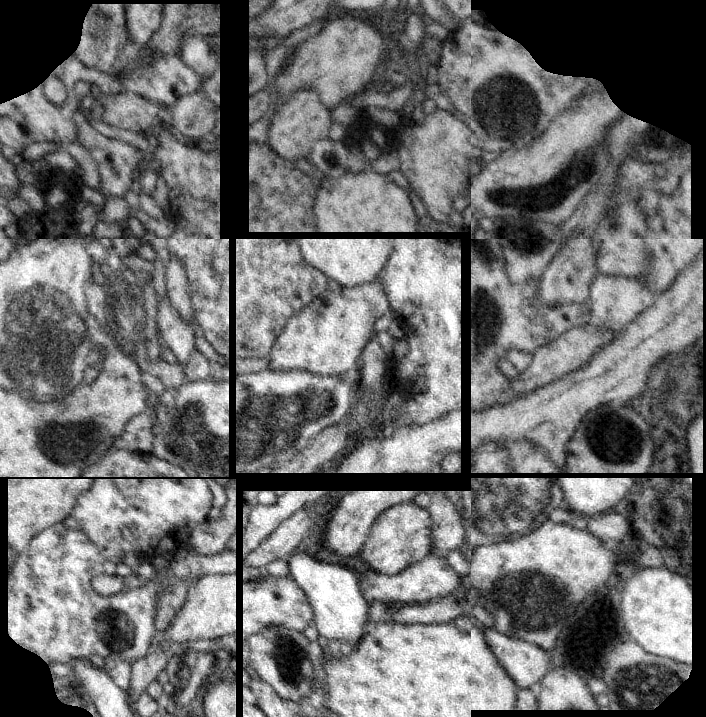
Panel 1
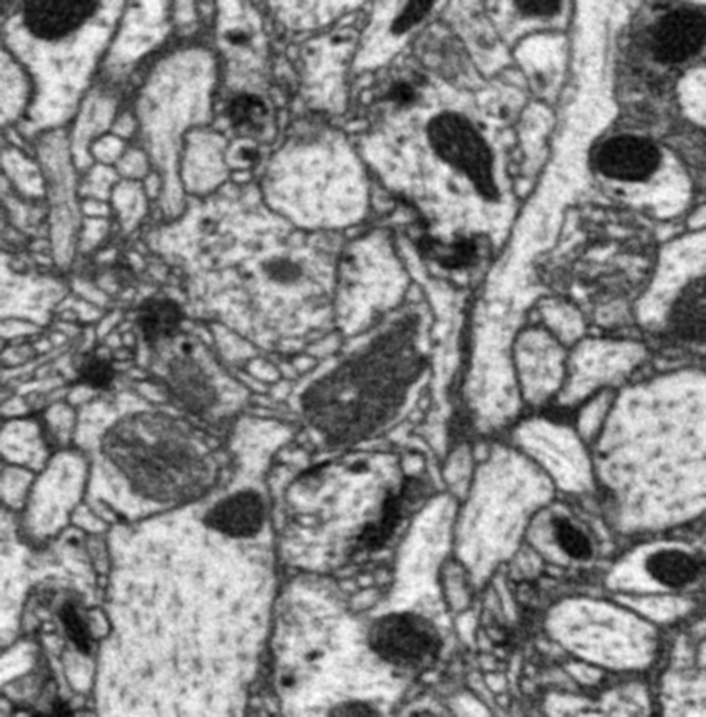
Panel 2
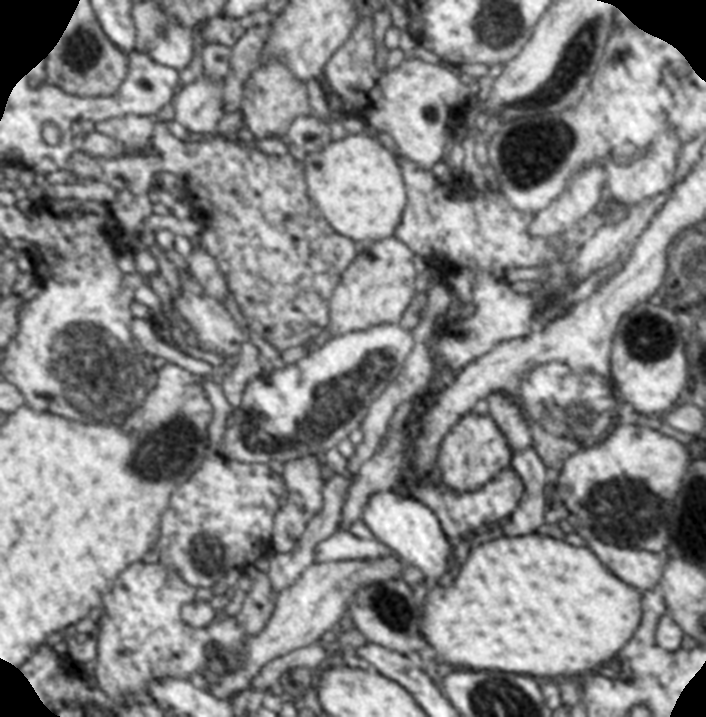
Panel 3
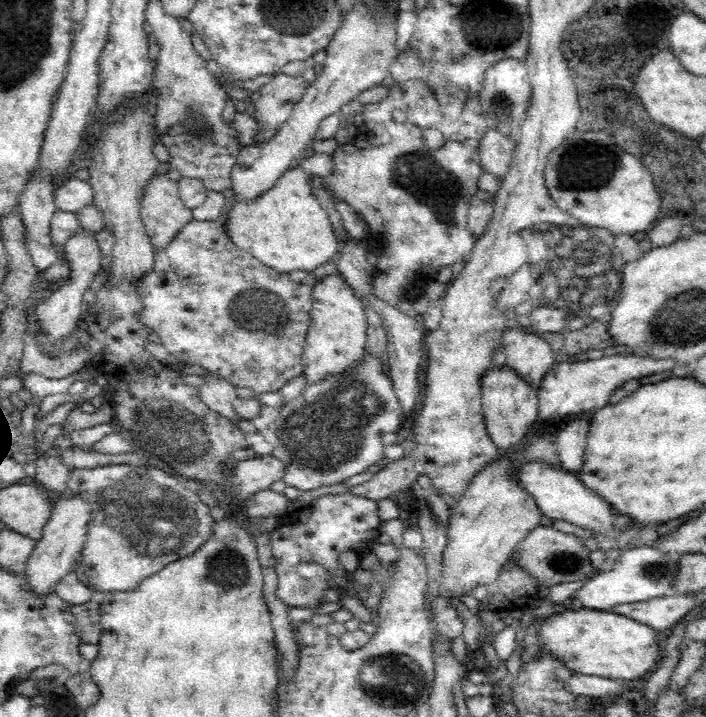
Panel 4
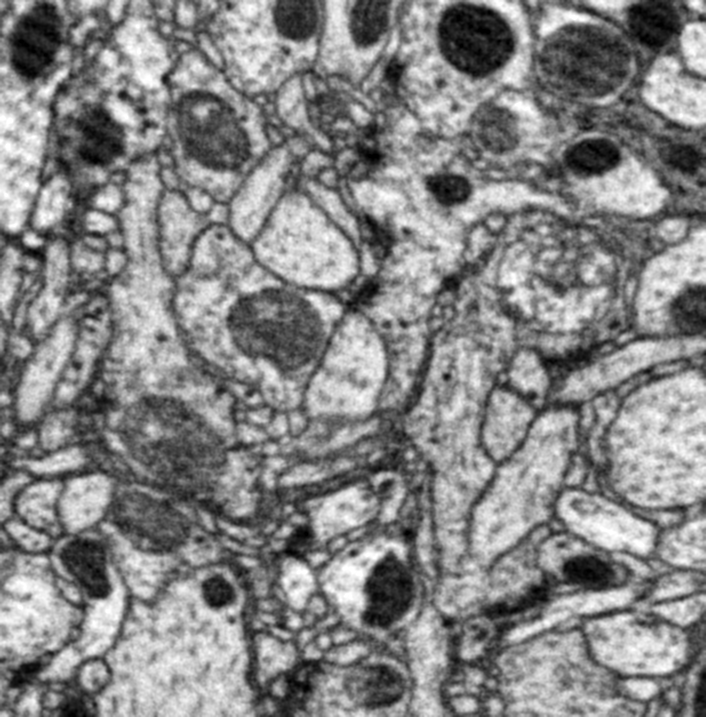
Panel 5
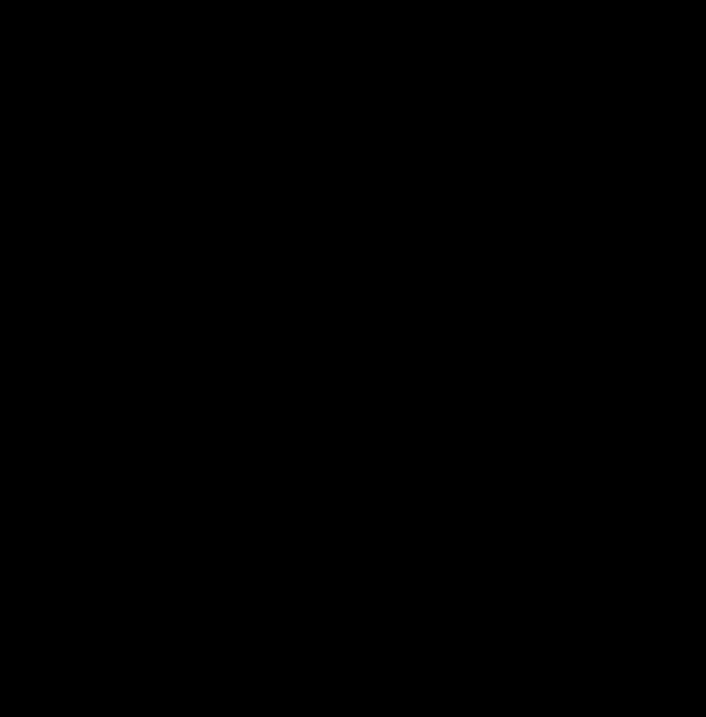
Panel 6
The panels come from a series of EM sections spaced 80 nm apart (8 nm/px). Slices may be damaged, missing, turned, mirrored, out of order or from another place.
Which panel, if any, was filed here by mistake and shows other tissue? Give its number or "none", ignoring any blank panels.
none

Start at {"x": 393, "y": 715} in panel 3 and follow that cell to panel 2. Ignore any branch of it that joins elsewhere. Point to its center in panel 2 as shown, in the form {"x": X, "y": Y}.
{"x": 596, "y": 632}

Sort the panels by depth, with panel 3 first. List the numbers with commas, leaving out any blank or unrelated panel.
3, 1, 2, 4, 5

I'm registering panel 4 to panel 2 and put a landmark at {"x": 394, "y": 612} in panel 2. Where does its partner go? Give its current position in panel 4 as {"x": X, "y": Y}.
{"x": 381, "y": 653}

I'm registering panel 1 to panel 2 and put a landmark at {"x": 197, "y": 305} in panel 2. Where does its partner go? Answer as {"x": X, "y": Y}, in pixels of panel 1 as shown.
{"x": 177, "y": 248}

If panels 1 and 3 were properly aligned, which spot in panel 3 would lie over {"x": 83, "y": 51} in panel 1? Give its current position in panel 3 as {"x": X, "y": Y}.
{"x": 69, "y": 85}

